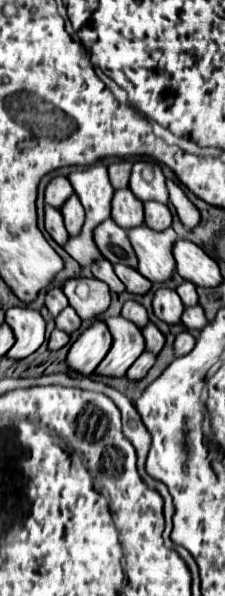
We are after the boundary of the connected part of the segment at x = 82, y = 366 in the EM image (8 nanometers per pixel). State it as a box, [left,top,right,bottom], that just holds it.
[68,321,112,375]

